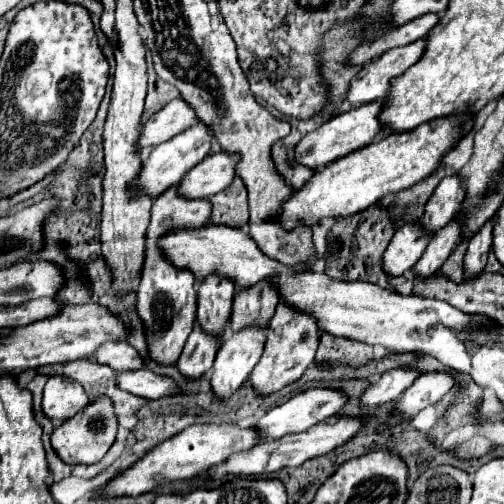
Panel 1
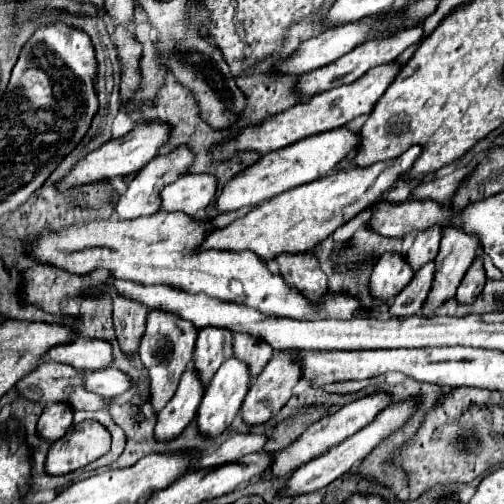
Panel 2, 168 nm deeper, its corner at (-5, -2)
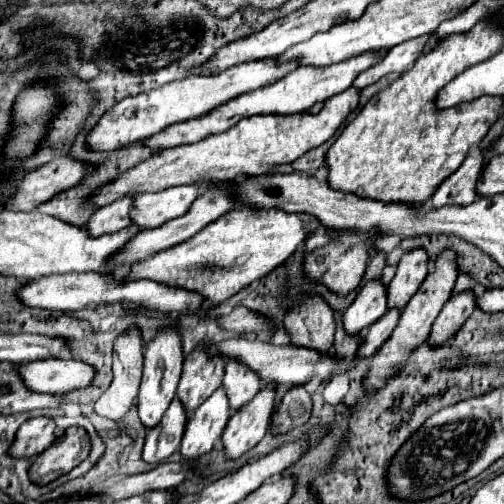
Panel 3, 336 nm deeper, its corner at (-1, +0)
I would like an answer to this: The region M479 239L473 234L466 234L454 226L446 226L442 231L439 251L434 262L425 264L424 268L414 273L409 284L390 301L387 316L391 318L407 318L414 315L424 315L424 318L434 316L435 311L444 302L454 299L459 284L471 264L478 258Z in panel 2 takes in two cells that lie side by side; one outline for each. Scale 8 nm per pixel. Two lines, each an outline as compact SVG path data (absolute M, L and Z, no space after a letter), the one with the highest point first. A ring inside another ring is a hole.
M446 226L443 229L439 251L434 260L435 273L431 290L429 291L429 295L427 295L424 306L422 306L420 315L424 315L424 318L434 316L435 311L444 305L444 302L454 299L456 290L463 281L465 273L476 258L478 258L477 250L479 250L479 239L473 234L466 234L466 232L454 226Z
M434 262L425 264L424 268L414 273L409 284L390 301L387 316L391 318L407 318L418 315L431 290L435 273Z

